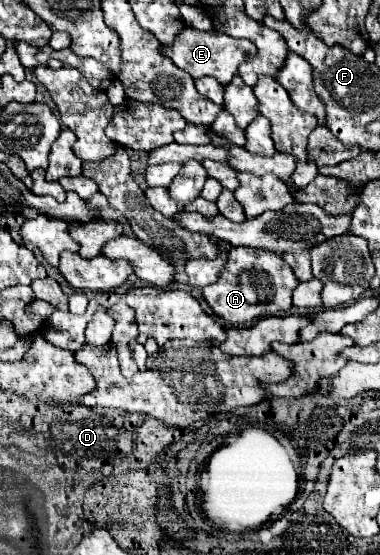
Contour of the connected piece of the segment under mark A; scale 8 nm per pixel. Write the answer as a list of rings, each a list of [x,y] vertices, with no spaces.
[[[232,248],[228,252],[224,268],[218,274],[218,280],[206,286],[202,290],[202,296],[218,318],[236,326],[254,324],[260,318],[288,312],[292,308],[292,292],[296,286],[298,278],[278,254],[252,248]]]

